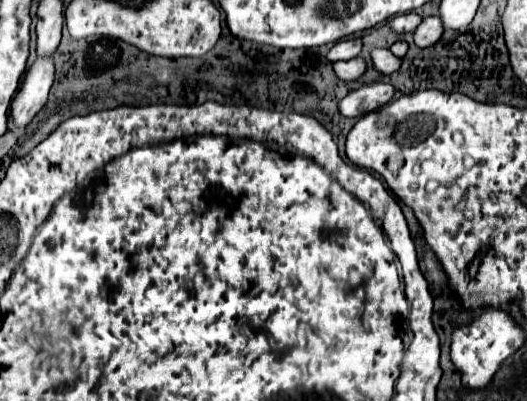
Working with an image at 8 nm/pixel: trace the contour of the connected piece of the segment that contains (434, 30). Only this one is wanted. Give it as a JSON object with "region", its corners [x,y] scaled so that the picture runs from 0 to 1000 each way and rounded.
{"region":[[[833,40],[803,45],[803,55],[799,55],[795,70],[787,75],[787,110],[791,110],[795,120],[822,115],[825,105],[833,105],[833,95],[841,90],[841,80],[844,80],[844,70],[841,70]]]}

